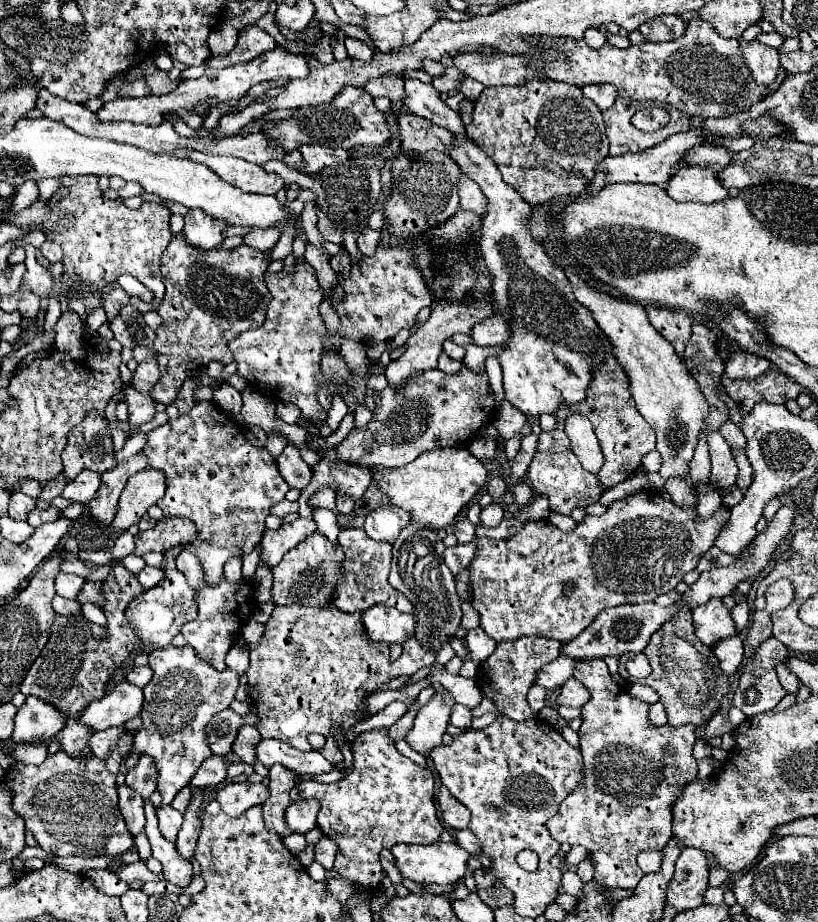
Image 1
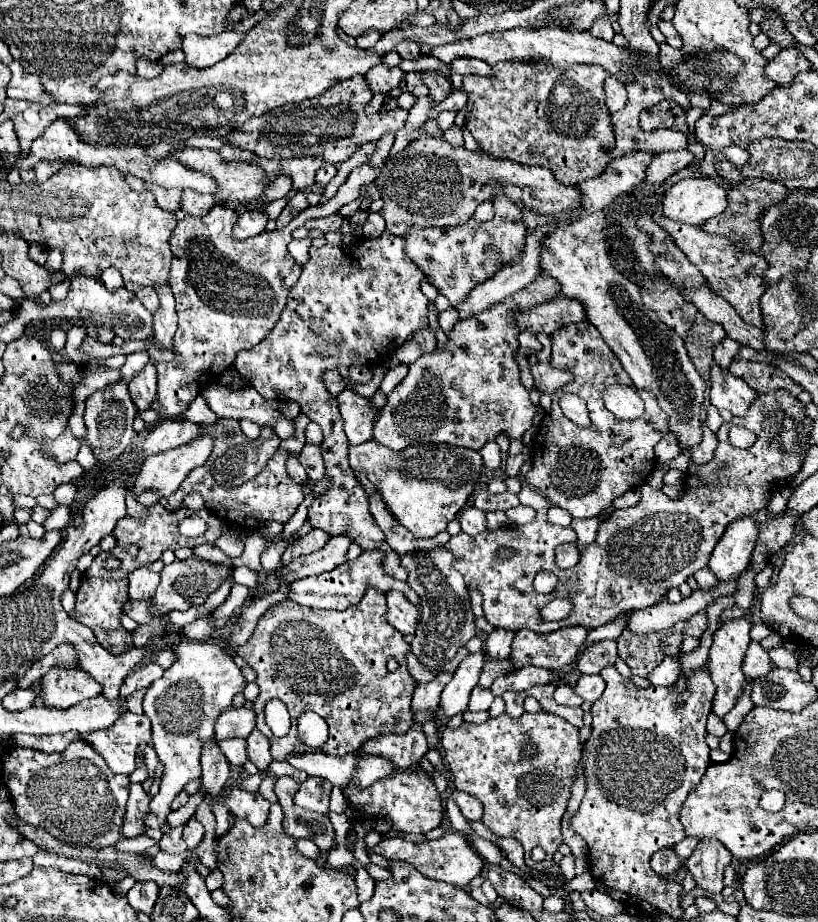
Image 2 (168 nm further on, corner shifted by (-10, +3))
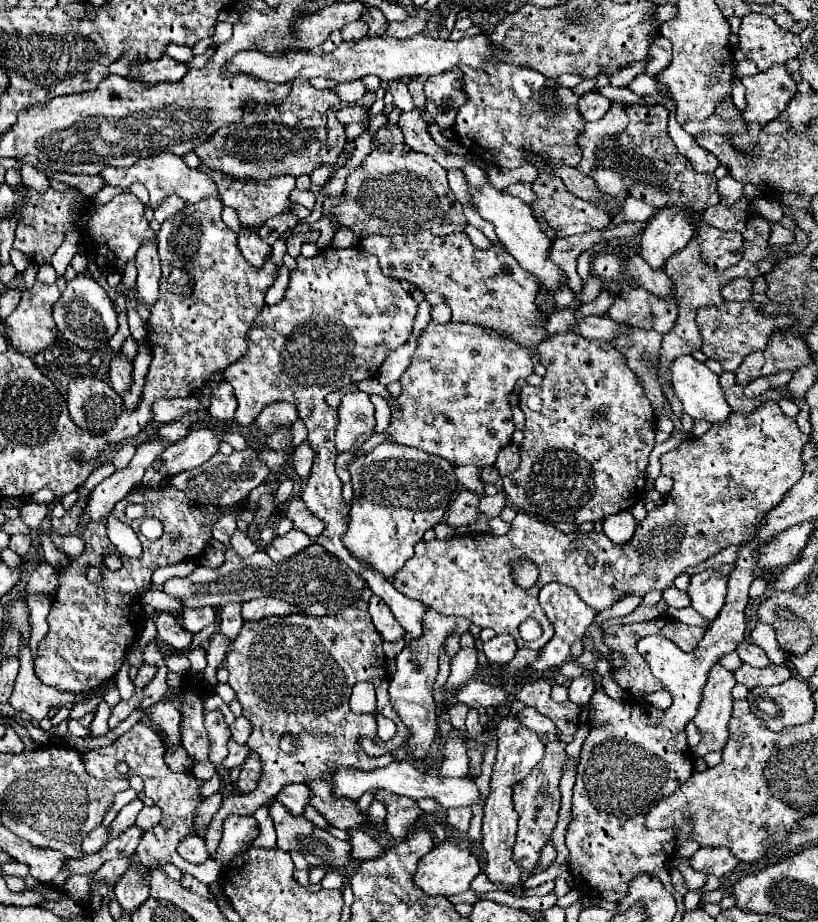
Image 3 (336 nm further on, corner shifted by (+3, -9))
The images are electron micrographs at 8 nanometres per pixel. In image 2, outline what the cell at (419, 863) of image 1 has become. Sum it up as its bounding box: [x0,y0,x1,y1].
[373,832,483,886]

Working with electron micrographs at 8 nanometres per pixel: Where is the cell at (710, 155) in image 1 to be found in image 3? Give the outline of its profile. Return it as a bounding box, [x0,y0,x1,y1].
[590,170,630,198]

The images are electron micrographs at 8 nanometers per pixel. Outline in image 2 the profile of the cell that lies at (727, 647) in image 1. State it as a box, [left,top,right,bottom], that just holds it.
[743,642,773,678]

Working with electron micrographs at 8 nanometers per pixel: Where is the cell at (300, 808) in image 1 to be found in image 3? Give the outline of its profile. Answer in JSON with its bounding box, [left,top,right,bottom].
[276,784,310,816]

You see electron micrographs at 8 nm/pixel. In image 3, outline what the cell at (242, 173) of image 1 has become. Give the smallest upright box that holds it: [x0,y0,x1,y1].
[98,152,218,206]

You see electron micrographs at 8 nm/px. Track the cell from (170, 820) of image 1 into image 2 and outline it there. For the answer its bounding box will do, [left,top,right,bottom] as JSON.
[183,818,203,850]

